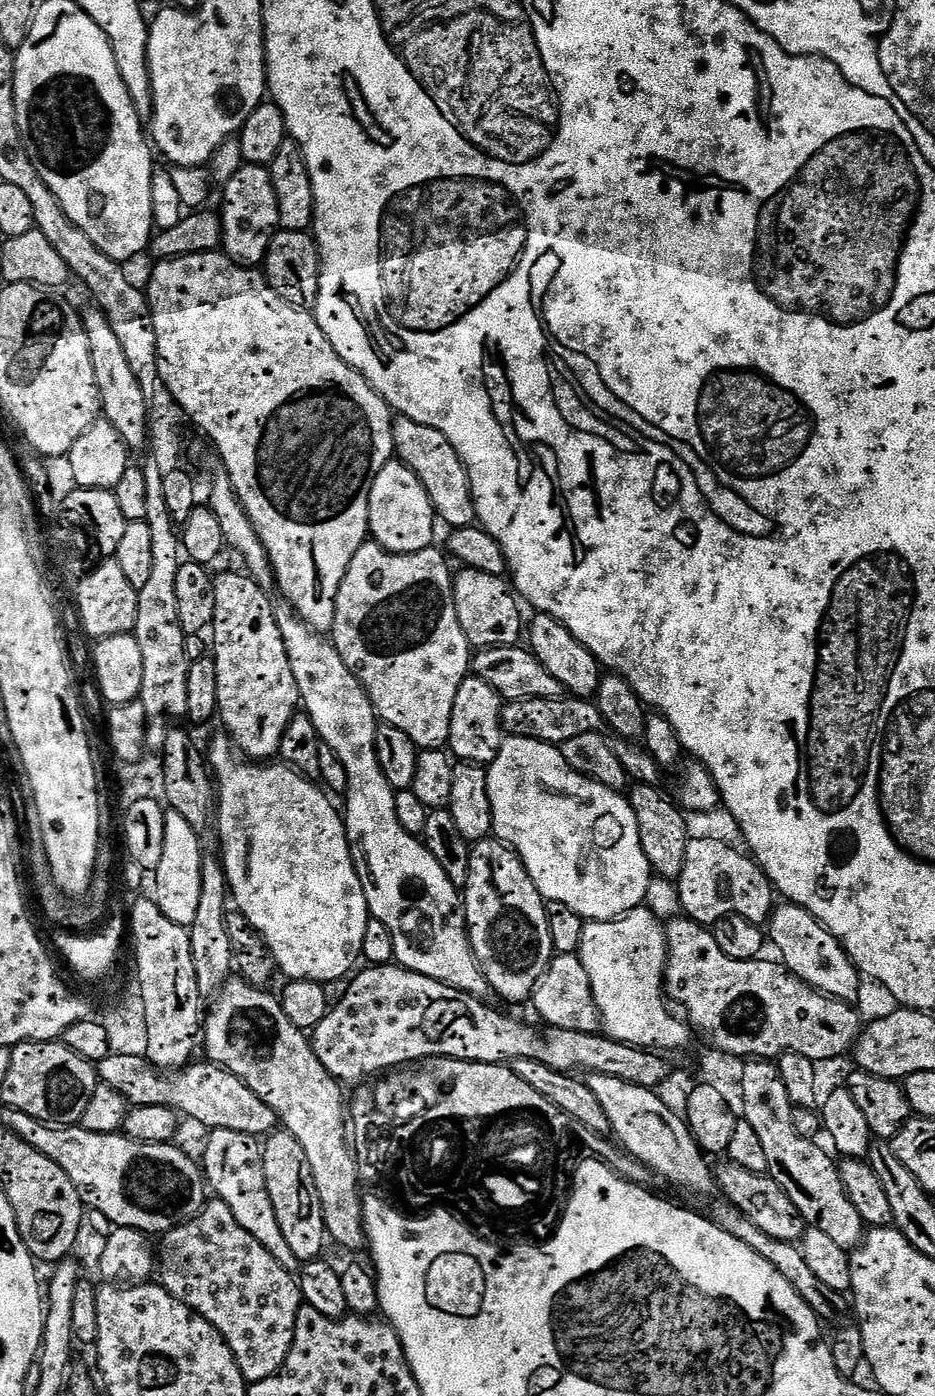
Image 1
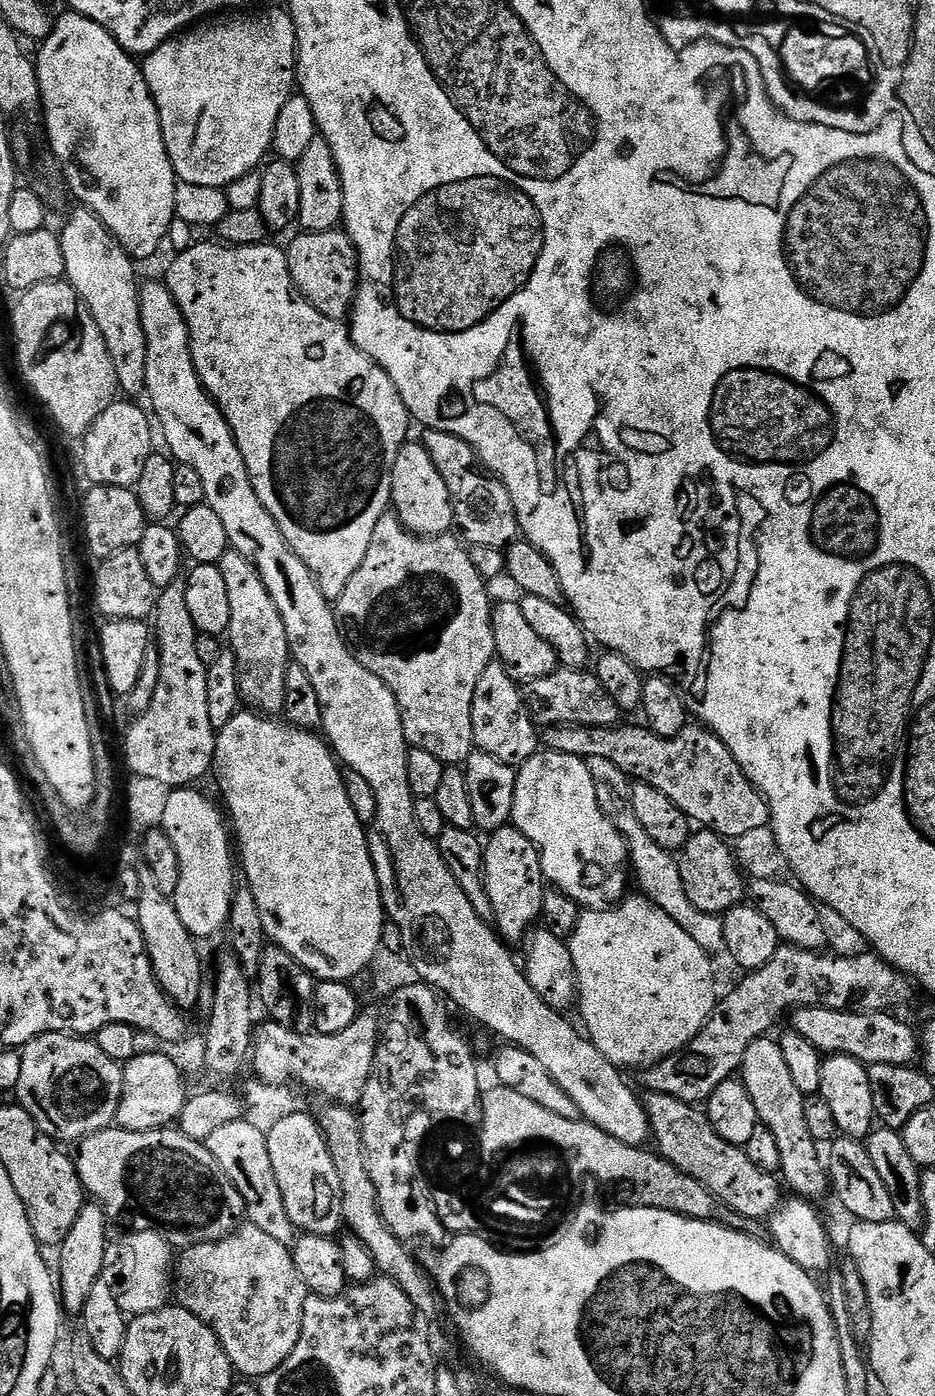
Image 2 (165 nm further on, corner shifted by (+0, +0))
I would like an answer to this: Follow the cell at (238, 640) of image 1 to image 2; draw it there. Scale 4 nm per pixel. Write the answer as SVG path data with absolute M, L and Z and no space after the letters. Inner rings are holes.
M225 550L219 566L222 578L226 580L226 594L230 596L230 620L226 641L228 640L227 647L236 655L241 701L249 709L261 714L283 713L290 653L278 606L274 606L254 565L242 558L242 554Z

